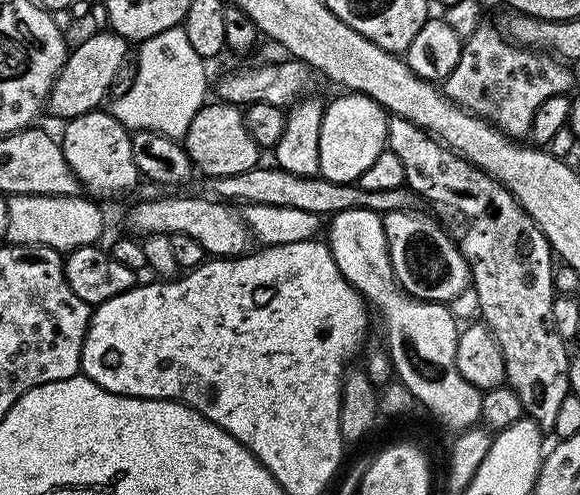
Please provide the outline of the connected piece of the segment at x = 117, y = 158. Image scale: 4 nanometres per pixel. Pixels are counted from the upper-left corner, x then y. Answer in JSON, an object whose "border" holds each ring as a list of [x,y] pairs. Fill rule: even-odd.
{"border":[[[93,110],[81,116],[74,116],[63,125],[62,147],[65,160],[80,181],[85,193],[96,198],[120,196],[123,192],[130,191],[132,187],[135,189],[141,175],[138,166],[134,166],[129,129],[125,128],[111,111],[100,111]]]}

